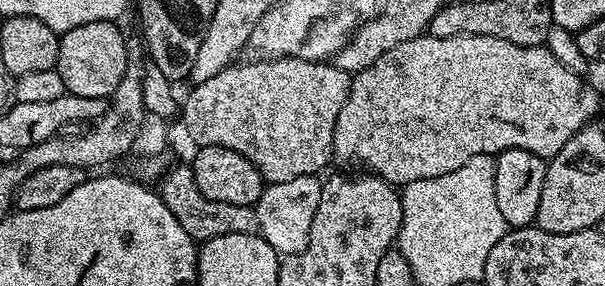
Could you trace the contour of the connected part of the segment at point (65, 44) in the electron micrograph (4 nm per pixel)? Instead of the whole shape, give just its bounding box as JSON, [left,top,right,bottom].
[54,21,128,100]

